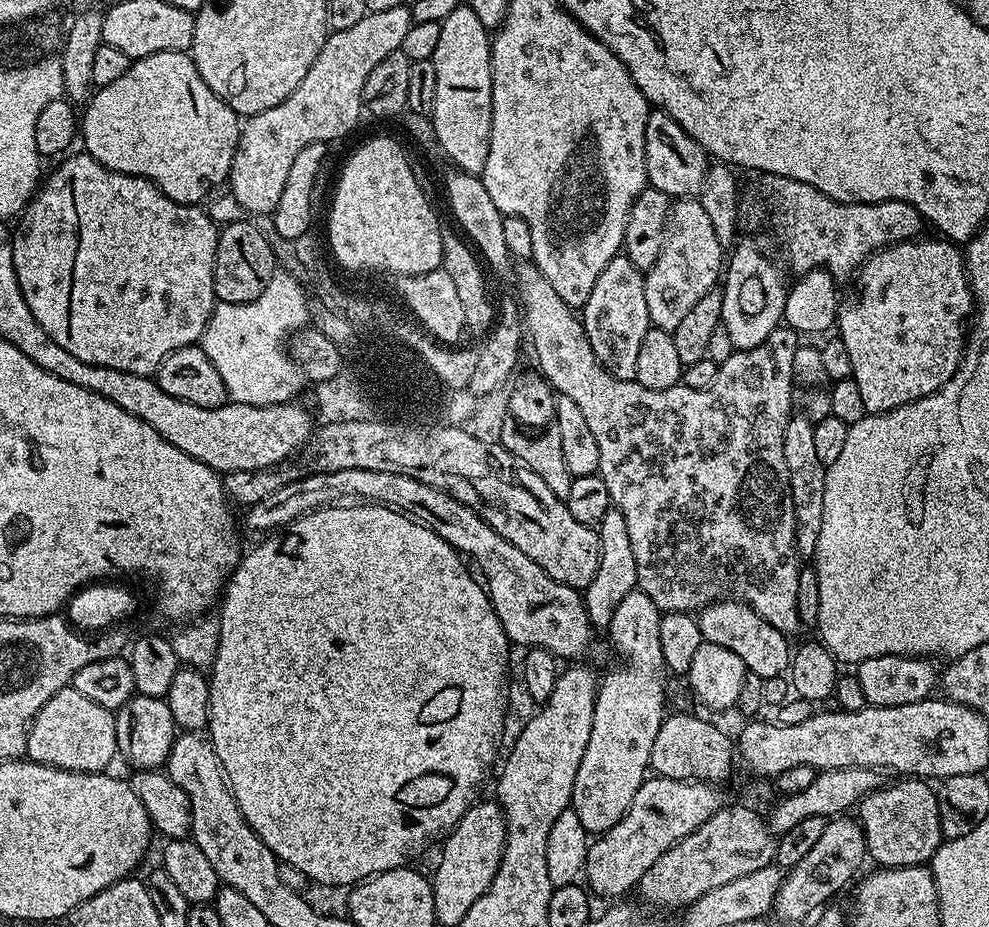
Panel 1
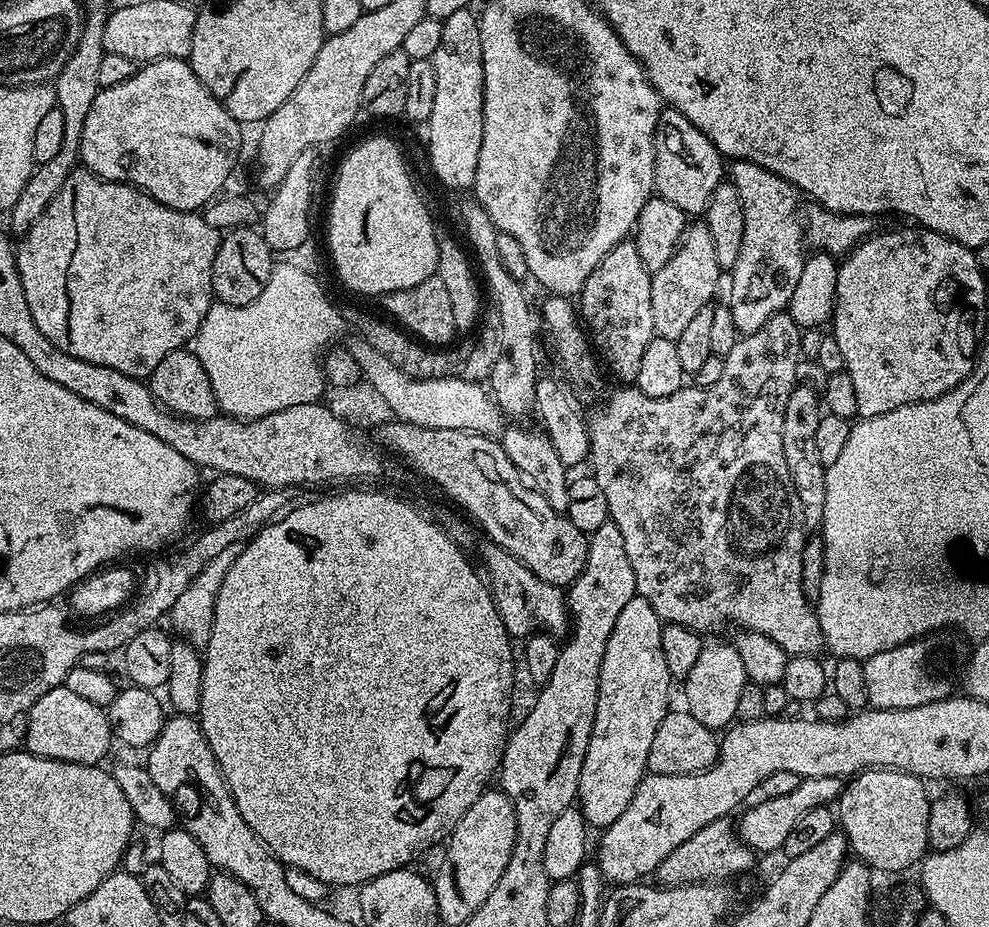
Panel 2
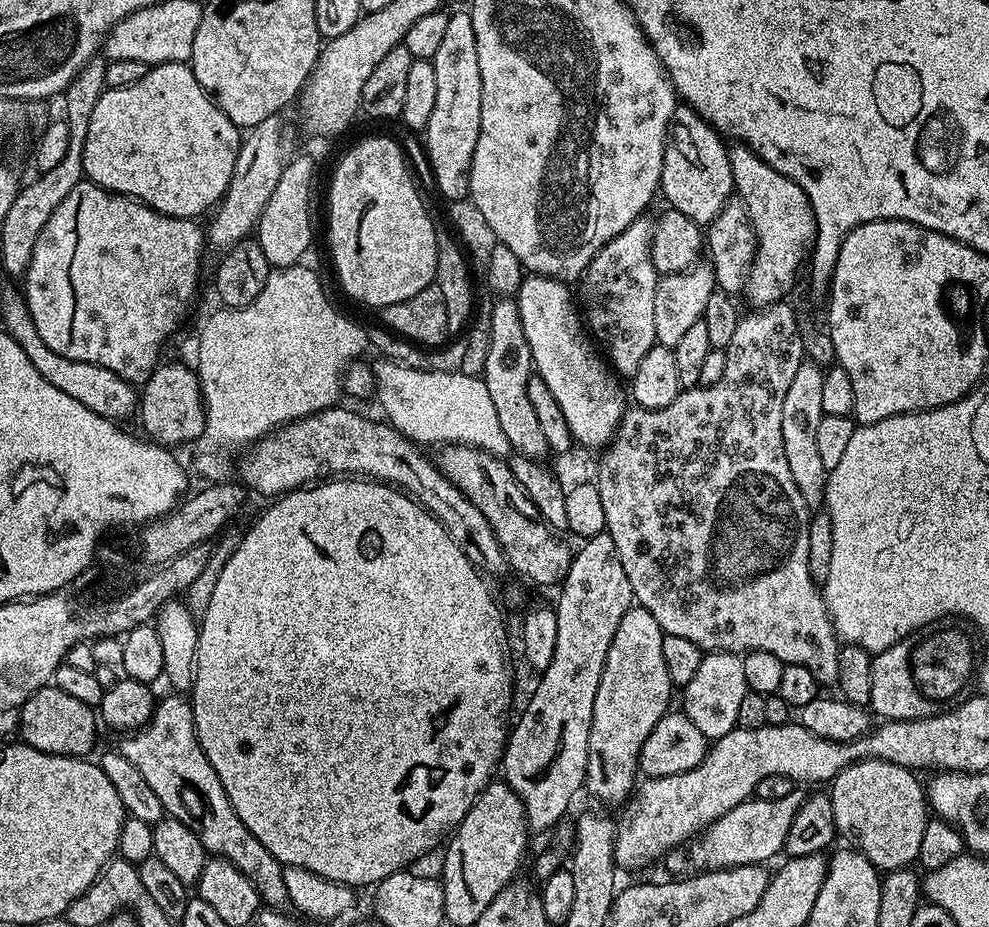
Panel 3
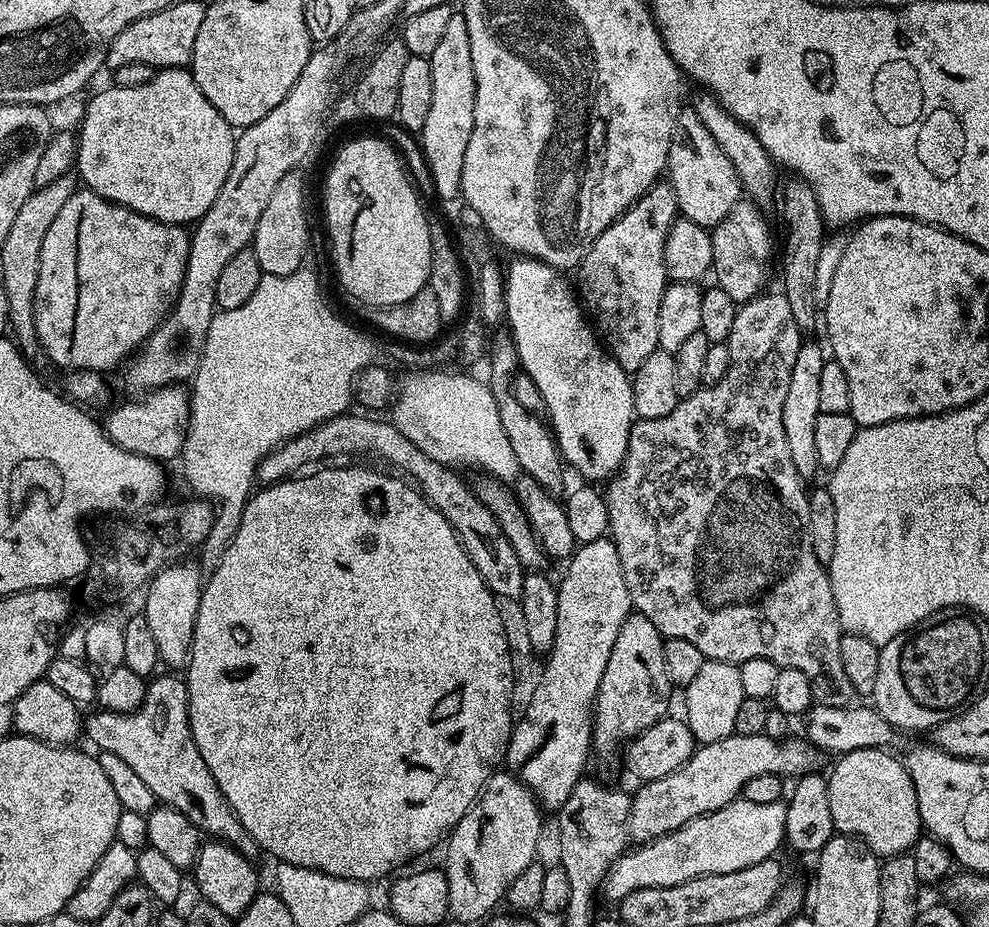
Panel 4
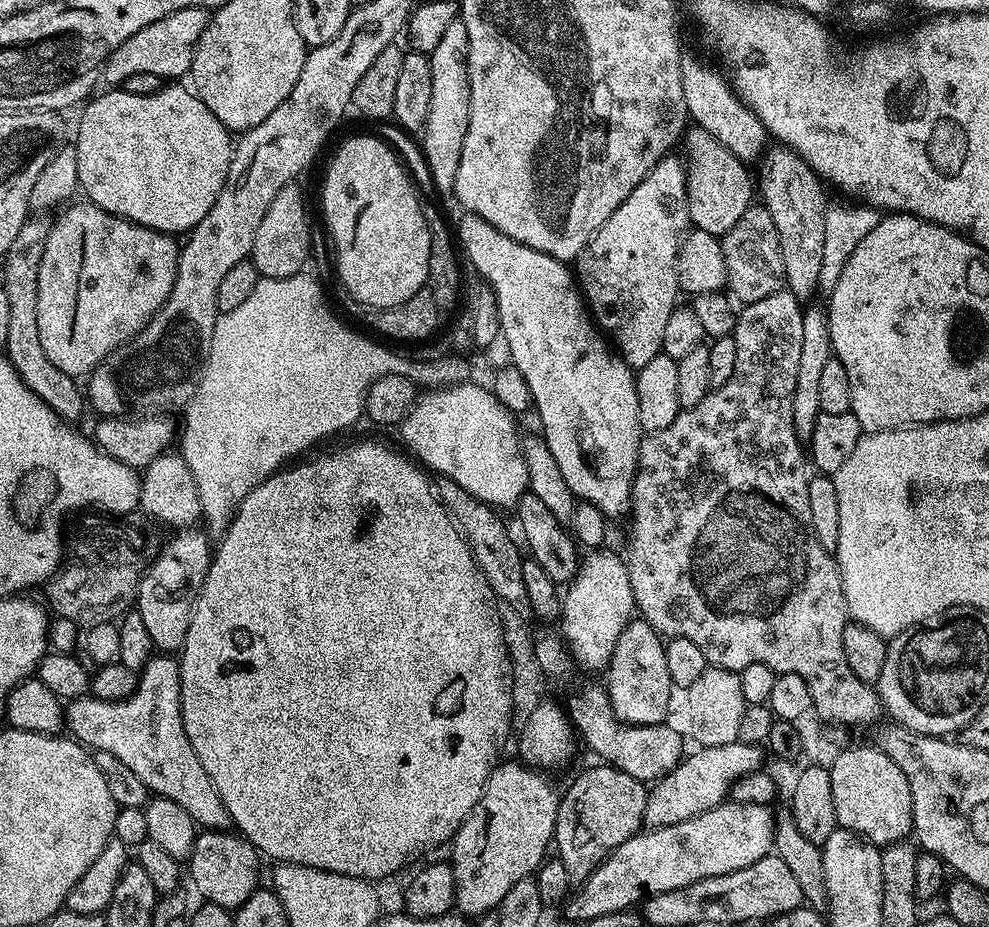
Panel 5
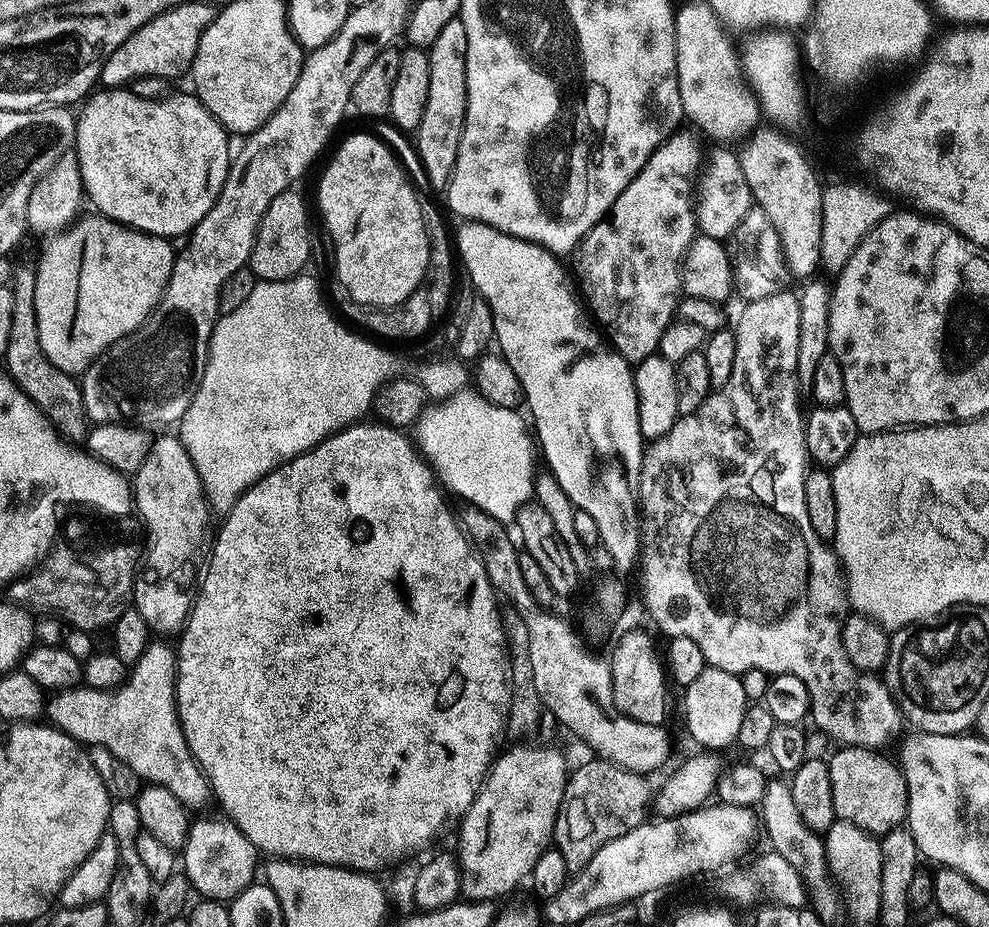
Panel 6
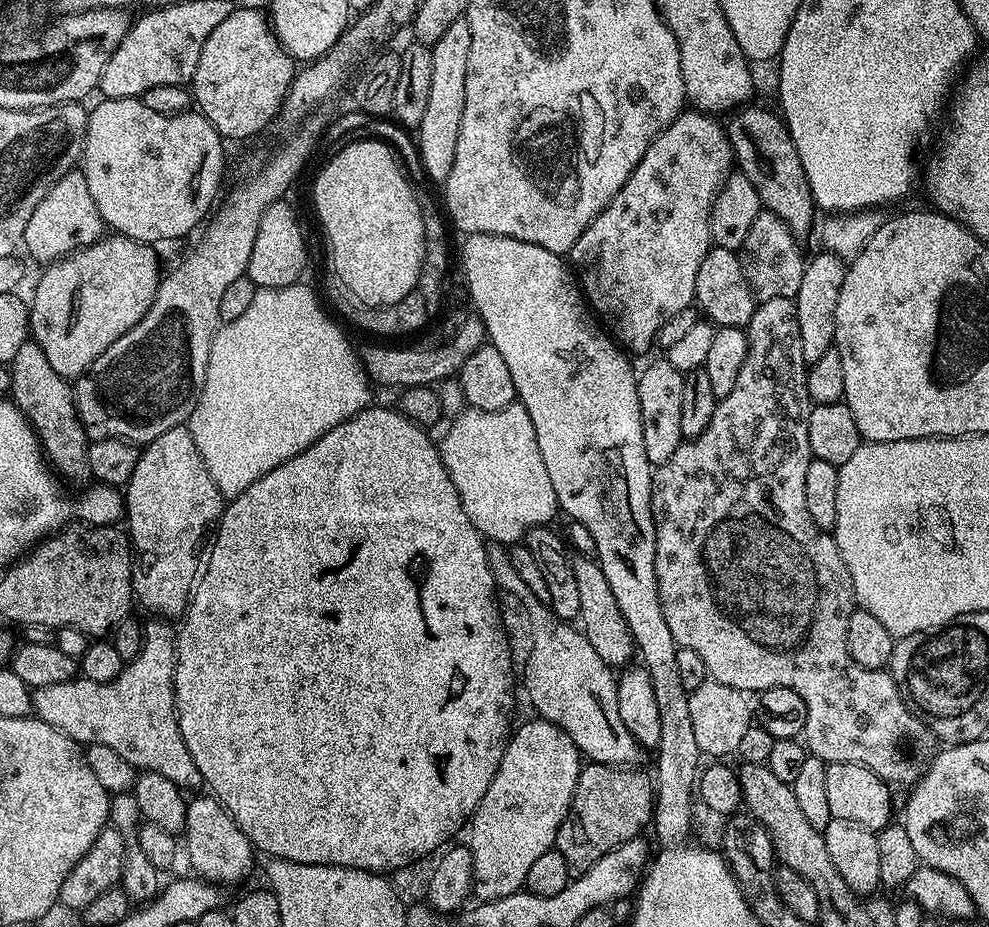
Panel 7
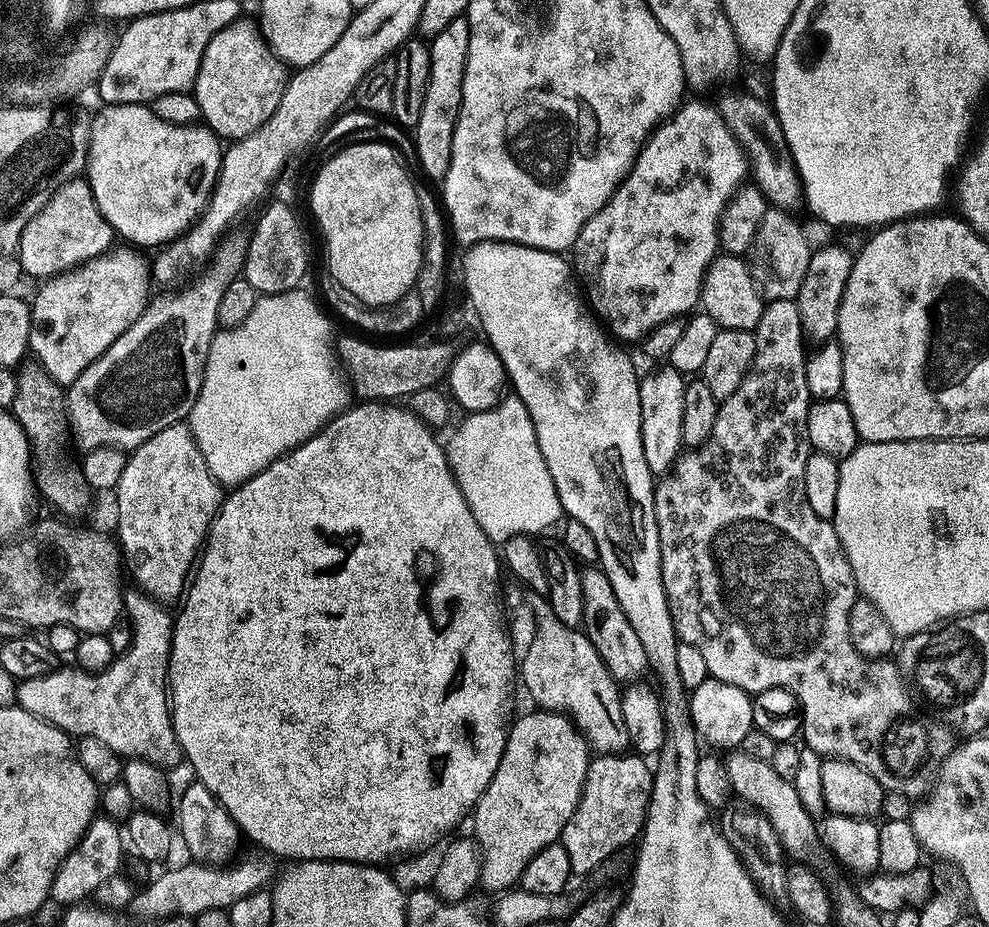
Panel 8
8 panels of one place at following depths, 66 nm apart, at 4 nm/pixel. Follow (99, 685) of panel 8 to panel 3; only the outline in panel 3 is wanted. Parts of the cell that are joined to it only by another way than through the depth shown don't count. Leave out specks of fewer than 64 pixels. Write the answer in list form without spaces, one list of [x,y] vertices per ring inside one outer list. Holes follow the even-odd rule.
[[[171,694],[161,699],[152,713],[152,720],[144,728],[125,735],[118,750],[146,778],[150,790],[158,794],[158,802],[162,802],[165,813],[178,822],[190,826],[194,834],[198,834],[198,842],[206,851],[216,858],[230,861],[258,890],[261,901],[267,907],[283,909],[289,903],[288,884],[284,881],[285,865],[275,860],[246,830],[242,818],[234,810],[214,766],[210,766],[210,758],[202,750],[196,737],[196,727],[192,717],[192,705],[183,695]]]

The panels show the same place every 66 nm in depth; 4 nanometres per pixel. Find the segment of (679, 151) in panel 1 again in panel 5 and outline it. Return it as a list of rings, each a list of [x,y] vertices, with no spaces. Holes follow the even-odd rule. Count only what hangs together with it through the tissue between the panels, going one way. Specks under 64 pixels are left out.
[[[689,127],[682,137],[682,144],[688,147],[686,171],[688,173],[688,219],[692,228],[706,230],[723,238],[730,226],[746,214],[754,202],[754,176],[748,173],[749,165],[740,160],[722,142],[706,134],[704,128]]]

